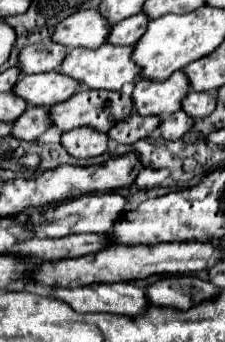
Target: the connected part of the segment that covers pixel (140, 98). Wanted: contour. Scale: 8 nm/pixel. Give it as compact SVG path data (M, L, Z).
M182 70L166 78L166 82L138 80L132 92L134 112L142 116L162 116L180 110L182 98L188 94L190 84Z

